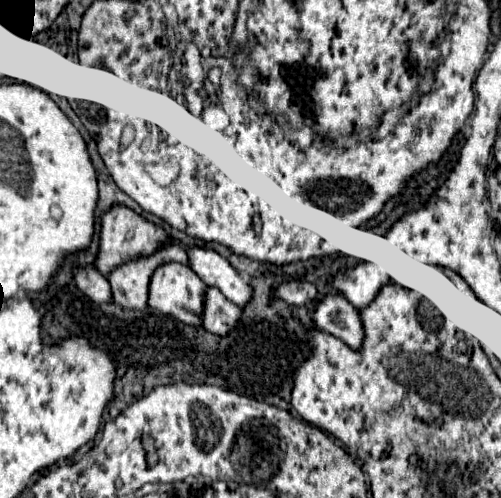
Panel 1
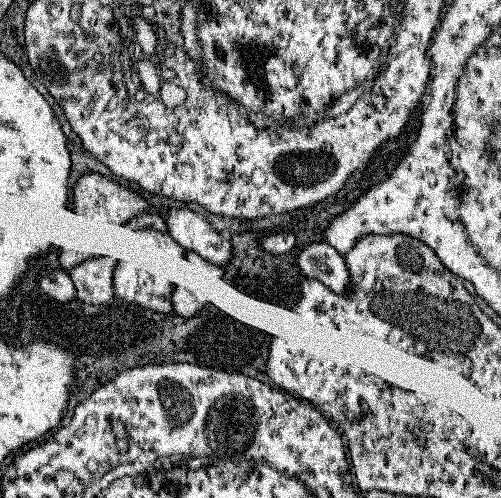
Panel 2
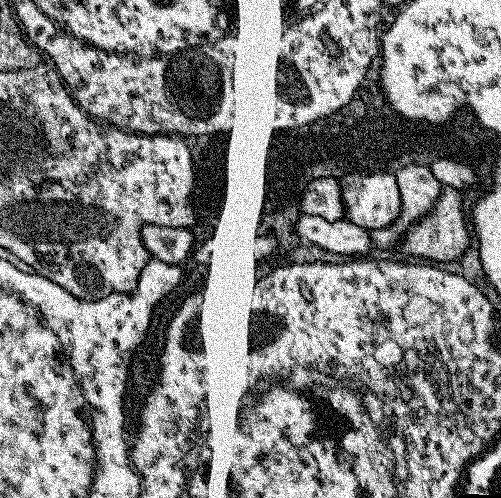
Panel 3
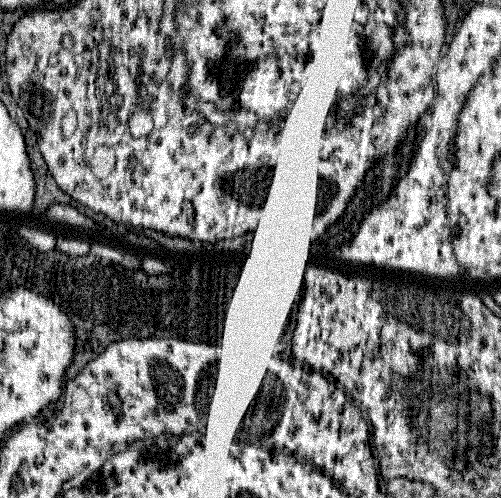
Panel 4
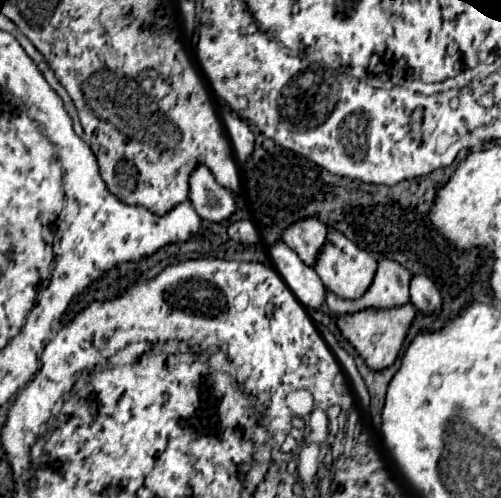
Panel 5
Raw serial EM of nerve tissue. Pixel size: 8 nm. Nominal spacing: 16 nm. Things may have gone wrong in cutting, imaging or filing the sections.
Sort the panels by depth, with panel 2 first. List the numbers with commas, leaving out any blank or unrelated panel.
2, 5, 1, 3, 4

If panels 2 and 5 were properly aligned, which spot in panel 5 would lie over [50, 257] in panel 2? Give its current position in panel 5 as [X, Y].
[418, 322]

